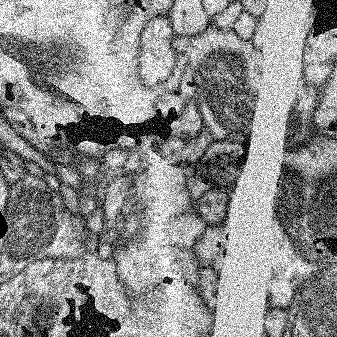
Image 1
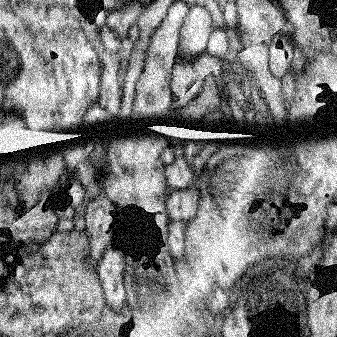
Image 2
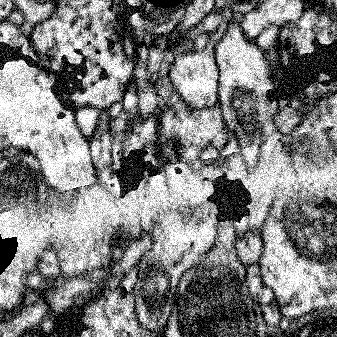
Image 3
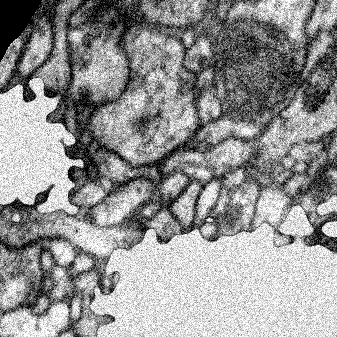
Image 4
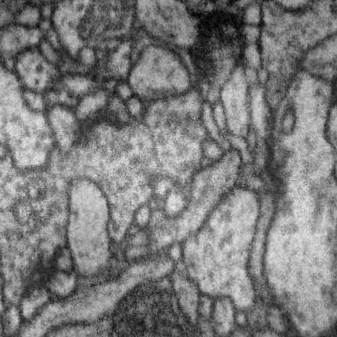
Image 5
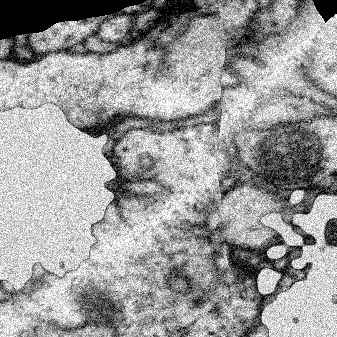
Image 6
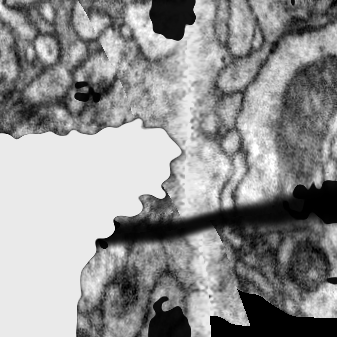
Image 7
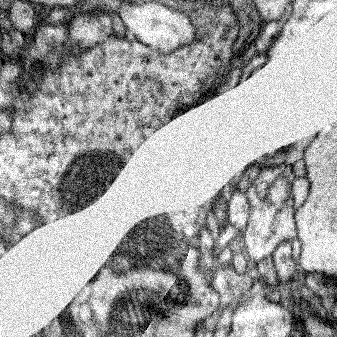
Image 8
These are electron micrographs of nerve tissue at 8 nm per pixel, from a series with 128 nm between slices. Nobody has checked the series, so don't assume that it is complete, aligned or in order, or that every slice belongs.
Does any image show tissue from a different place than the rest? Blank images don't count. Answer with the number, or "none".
none

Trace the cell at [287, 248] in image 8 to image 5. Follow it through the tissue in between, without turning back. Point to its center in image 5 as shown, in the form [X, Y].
[224, 321]

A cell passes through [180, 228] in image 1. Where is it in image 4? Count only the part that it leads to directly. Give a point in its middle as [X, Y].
[204, 78]

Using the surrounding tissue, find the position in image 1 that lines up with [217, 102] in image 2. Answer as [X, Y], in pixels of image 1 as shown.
[188, 72]

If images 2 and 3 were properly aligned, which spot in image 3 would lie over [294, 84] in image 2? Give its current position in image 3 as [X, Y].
[300, 109]

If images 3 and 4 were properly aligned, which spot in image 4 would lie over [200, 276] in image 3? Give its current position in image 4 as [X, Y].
[256, 111]

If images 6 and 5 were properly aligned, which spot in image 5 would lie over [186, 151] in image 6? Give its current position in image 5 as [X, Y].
[224, 256]

